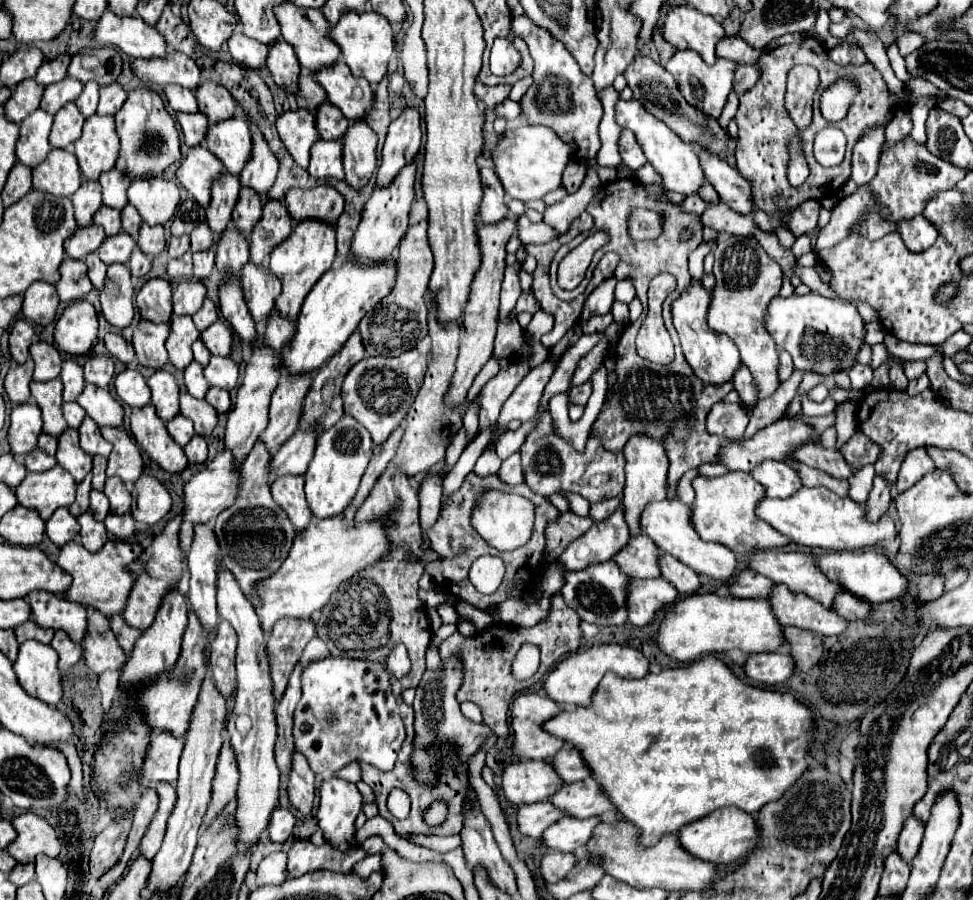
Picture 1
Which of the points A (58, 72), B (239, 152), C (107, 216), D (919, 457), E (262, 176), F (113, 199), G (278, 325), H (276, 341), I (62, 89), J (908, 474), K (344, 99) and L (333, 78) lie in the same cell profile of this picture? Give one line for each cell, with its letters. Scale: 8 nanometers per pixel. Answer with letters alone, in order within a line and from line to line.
A
B
C
D J
E
F
G H
I
K L

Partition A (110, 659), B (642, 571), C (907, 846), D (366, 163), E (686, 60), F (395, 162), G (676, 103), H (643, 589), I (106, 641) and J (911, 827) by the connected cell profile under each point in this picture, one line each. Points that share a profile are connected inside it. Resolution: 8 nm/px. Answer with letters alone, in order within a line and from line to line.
A I
B
C J
D
E
F
G
H

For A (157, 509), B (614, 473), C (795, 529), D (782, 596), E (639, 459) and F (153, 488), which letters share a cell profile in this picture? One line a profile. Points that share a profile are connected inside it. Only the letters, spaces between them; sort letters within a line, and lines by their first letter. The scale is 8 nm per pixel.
A F
B
C
D
E

